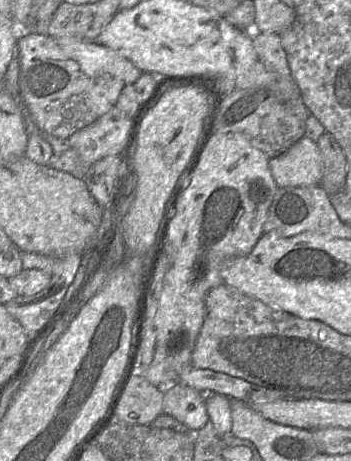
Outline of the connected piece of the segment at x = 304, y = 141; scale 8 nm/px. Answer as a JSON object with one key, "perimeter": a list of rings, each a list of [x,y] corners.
{"perimeter":[[[303,136],[286,152],[270,158],[269,167],[278,188],[320,185],[323,158],[317,143]]]}

